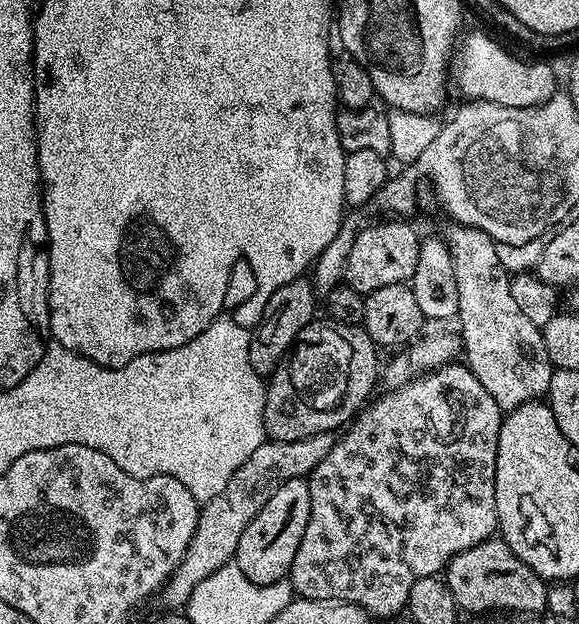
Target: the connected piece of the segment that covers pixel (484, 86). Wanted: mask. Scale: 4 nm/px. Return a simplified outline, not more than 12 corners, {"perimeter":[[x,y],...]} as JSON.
{"perimeter":[[480,32],[463,37],[454,80],[468,100],[543,104],[548,64],[523,64]]}

